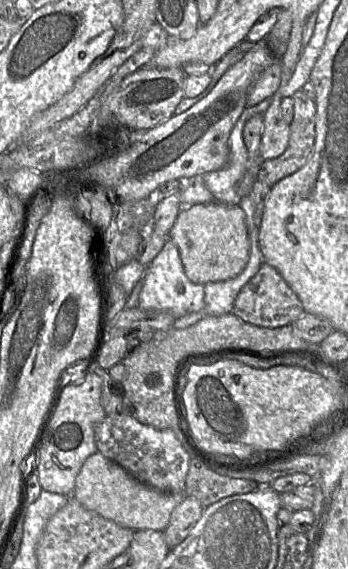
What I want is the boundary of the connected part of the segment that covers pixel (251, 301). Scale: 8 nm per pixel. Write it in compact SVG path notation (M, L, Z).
M263 263L257 274L239 292L232 313L258 327L278 328L294 323L305 311L298 296L280 273L267 263Z

